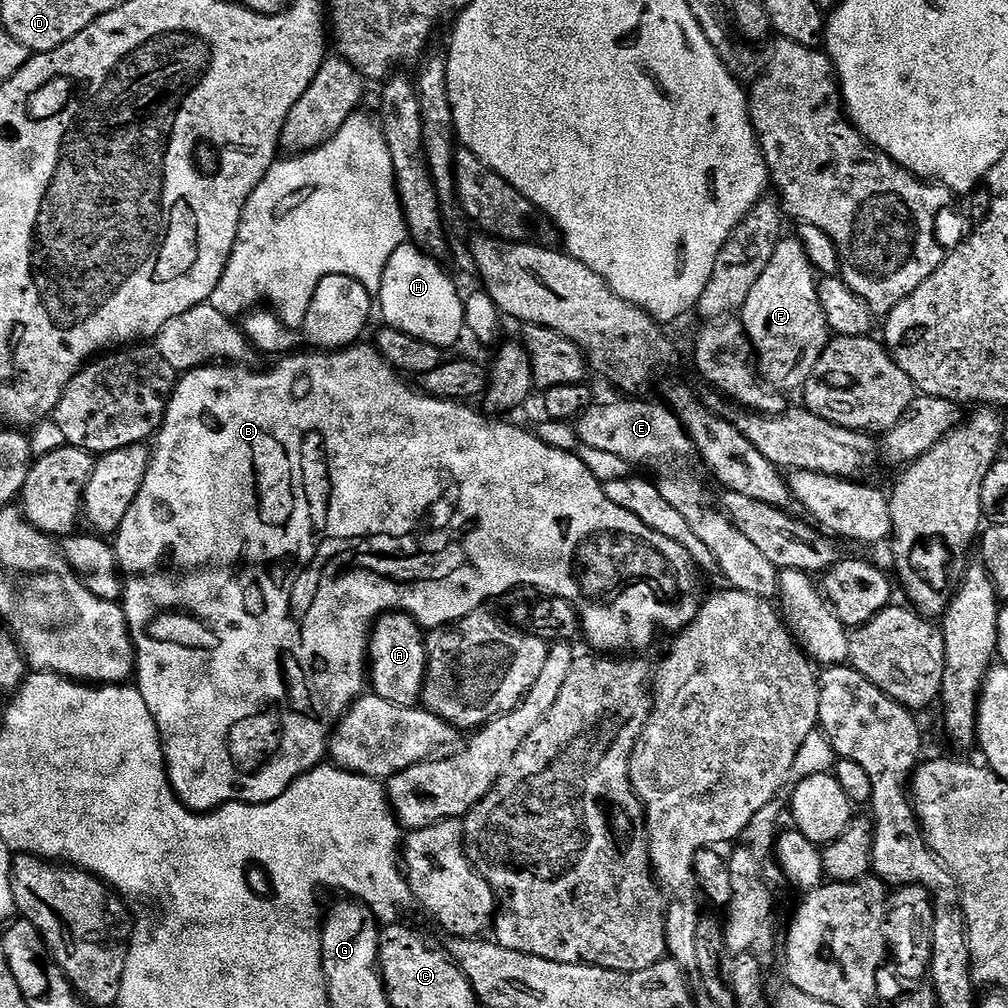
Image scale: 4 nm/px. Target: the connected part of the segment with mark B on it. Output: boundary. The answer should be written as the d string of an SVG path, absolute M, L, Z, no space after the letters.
M357 343L355 346L341 348L337 351L303 350L295 354L285 355L277 359L272 372L247 372L244 366L205 366L196 368L192 372L185 372L176 381L176 389L168 399L168 409L164 421L160 424L160 431L154 437L154 447L150 452L148 469L144 484L138 490L138 496L126 510L126 518L122 518L122 526L114 534L116 549L116 565L120 568L122 577L122 607L124 617L128 623L128 633L132 635L132 646L136 650L136 671L134 673L135 687L139 688L142 698L146 698L146 706L158 726L160 744L164 748L164 766L168 769L168 780L176 791L176 797L187 808L194 812L213 812L224 804L263 804L281 796L286 789L298 779L305 776L312 768L317 768L325 759L330 748L330 737L334 726L348 713L355 700L359 700L366 692L366 665L368 663L368 641L370 629L377 616L386 612L404 612L416 619L421 629L447 628L456 621L466 618L466 614L483 608L495 596L508 592L511 588L520 588L529 584L532 588L541 588L541 593L557 600L564 600L579 616L579 627L582 636L593 644L595 651L600 654L620 654L623 648L629 648L629 653L640 654L643 648L652 644L656 636L656 628L665 628L671 634L679 633L691 624L692 619L700 613L702 595L700 596L700 576L696 573L693 553L688 552L674 538L666 538L658 530L646 526L642 518L634 518L630 510L622 510L622 506L614 506L610 498L606 498L603 483L594 476L587 466L580 460L575 451L563 452L548 446L539 440L535 431L515 428L507 424L507 419L493 418L483 411L475 412L472 406L459 400L439 400L428 396L425 392L412 388L409 381L391 364L382 358L382 354L371 343Z

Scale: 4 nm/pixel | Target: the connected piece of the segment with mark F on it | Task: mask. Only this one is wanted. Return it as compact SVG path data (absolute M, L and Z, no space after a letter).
M781 239L780 245L774 250L774 258L770 258L770 266L766 266L754 290L750 290L750 298L746 298L742 309L742 323L752 343L756 366L764 377L764 383L778 392L792 394L795 388L796 391L803 389L814 366L818 366L818 358L822 358L830 339L830 329L816 289L818 273L812 267L800 239L788 239Z

